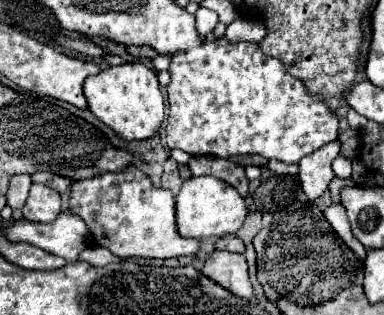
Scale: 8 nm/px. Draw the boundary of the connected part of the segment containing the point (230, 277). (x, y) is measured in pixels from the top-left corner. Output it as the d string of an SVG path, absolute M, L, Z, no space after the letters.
M214 251L206 259L202 273L242 299L254 297L254 289L248 277L248 263L244 255L230 251Z

